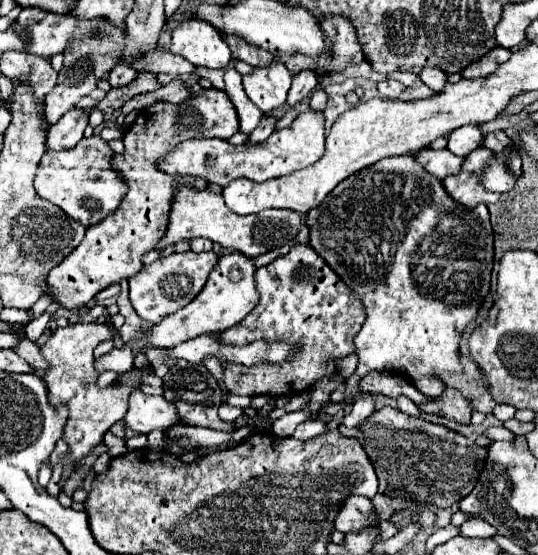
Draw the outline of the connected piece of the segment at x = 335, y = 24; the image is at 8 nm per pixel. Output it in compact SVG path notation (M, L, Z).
M328 16L322 22L322 30L328 42L332 42L332 58L324 62L324 70L328 70L328 74L340 74L346 70L348 64L358 64L366 60L358 44L356 30L348 22L348 18Z

